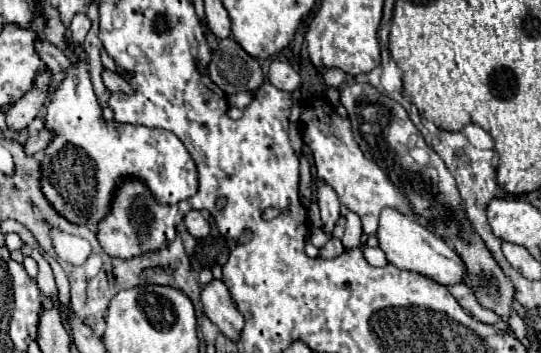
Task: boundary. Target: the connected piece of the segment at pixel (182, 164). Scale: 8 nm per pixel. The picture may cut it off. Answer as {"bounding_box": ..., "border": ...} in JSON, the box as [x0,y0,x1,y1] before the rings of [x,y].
{"bounding_box":[39,59,199,231],"border":[[[75,59],[71,71],[67,71],[67,79],[59,85],[57,93],[51,97],[51,103],[45,107],[43,121],[45,121],[45,129],[53,133],[53,139],[43,149],[41,179],[39,179],[41,193],[59,215],[63,215],[67,221],[75,225],[87,225],[91,231],[97,231],[99,221],[107,217],[115,191],[125,177],[143,181],[143,185],[149,189],[153,199],[161,205],[175,205],[197,193],[197,187],[199,187],[197,167],[189,151],[185,149],[185,145],[179,141],[179,137],[167,129],[127,125],[115,119],[105,121],[103,109],[93,93],[89,71],[85,63],[79,59]]]}

